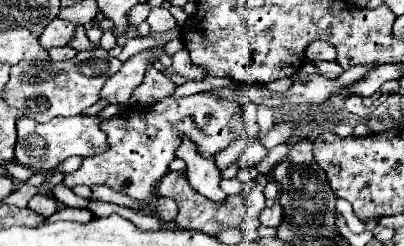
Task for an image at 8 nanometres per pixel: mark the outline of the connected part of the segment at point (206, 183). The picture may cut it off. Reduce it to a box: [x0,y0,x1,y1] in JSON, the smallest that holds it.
[176,140,227,204]

